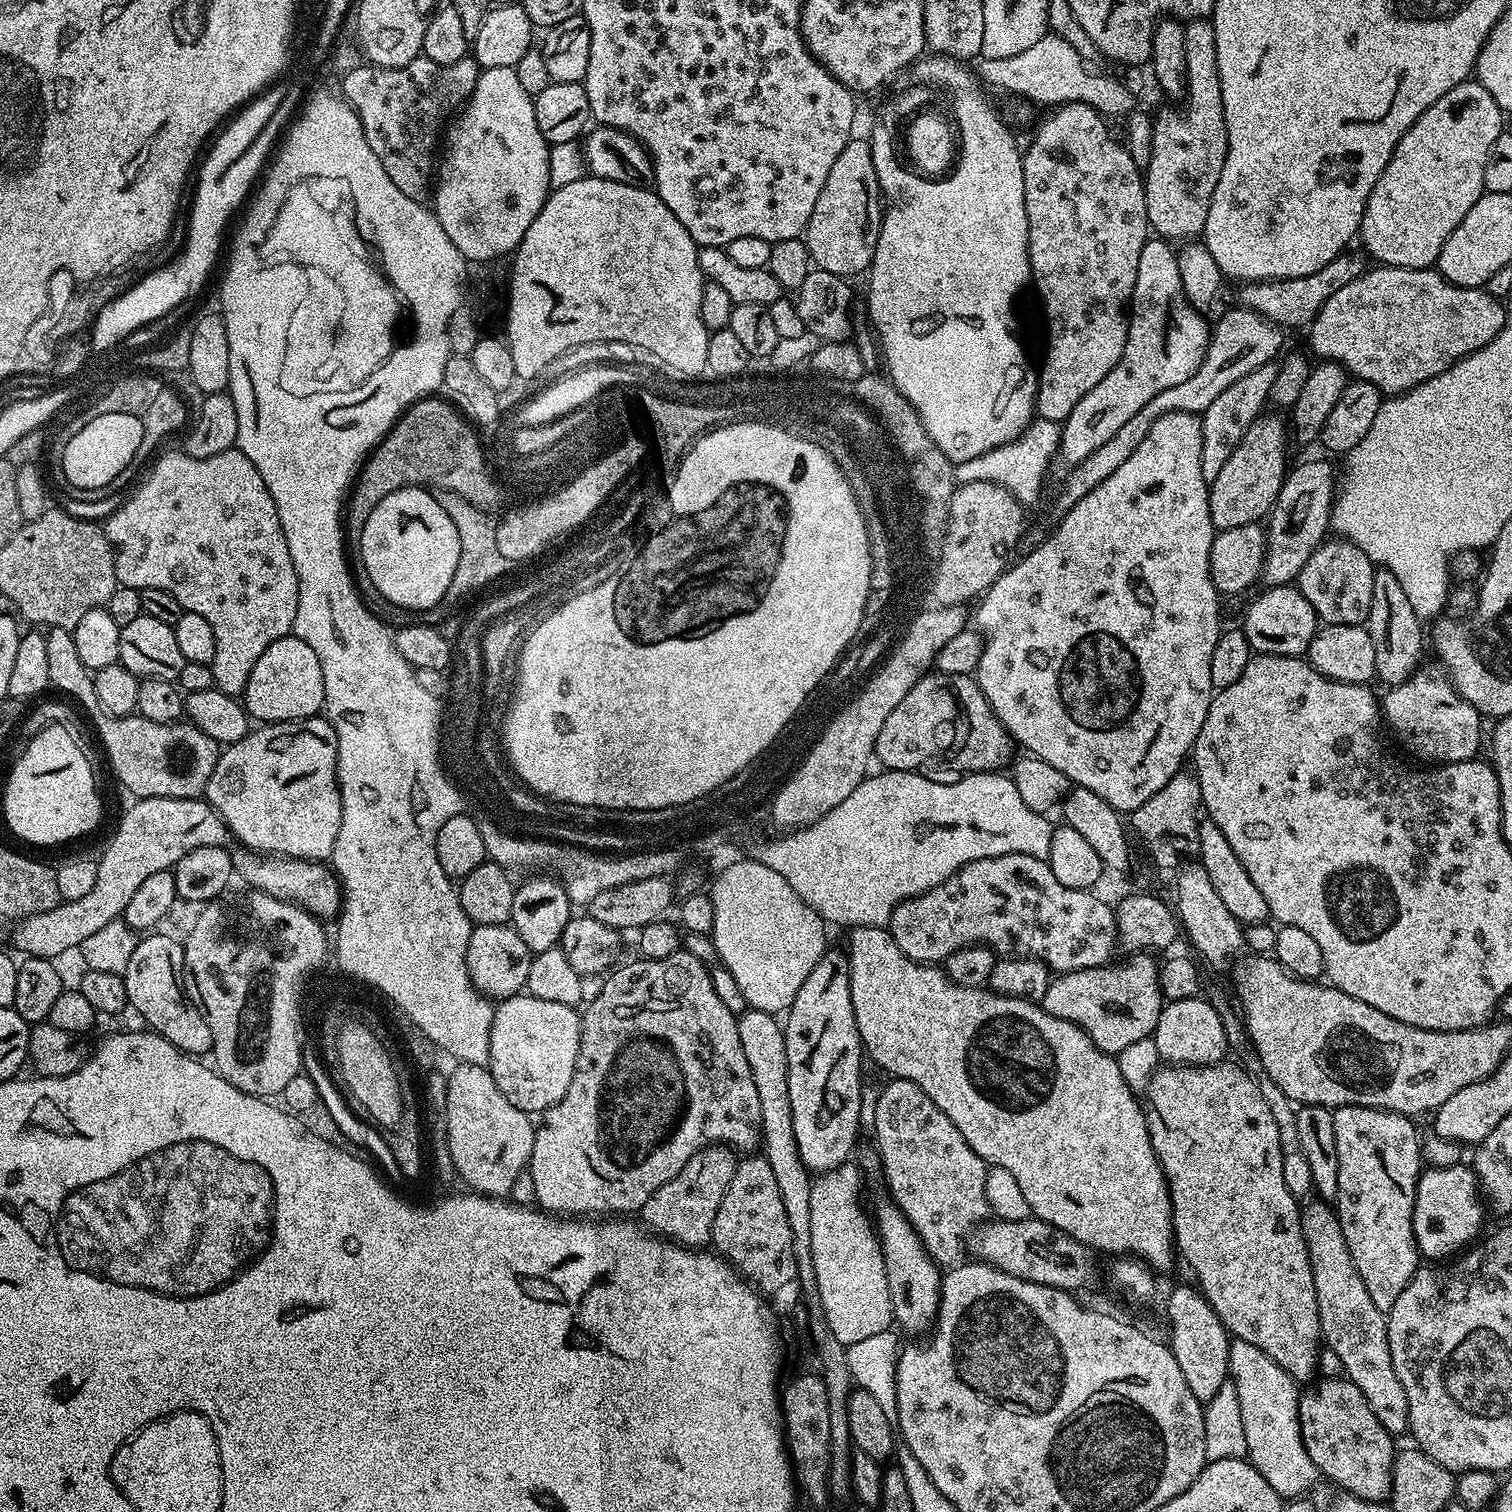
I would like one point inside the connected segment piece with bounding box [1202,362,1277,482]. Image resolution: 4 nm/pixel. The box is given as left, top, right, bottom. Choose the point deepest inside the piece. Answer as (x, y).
(1224, 424)

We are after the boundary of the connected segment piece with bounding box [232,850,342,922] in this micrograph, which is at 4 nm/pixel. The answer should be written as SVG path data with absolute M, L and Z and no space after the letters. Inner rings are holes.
M251 850L239 851L232 852L232 867L235 875L239 879L241 876L249 884L249 889L265 892L279 900L291 900L324 922L339 917L342 907L340 882L327 863L315 860L290 860L287 856L271 854L263 856Z

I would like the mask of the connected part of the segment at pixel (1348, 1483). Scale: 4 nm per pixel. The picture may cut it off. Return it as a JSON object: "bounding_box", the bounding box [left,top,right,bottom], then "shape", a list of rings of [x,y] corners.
{"bounding_box":[1300,1378,1398,1502],"shape":[[[1324,1378],[1317,1388],[1305,1391],[1300,1397],[1300,1429],[1302,1442],[1306,1446],[1306,1454],[1310,1454],[1310,1462],[1314,1462],[1317,1473],[1328,1480],[1333,1480],[1340,1487],[1341,1493],[1357,1496],[1360,1500],[1384,1502],[1392,1495],[1392,1471],[1398,1451],[1397,1441],[1391,1432],[1374,1418],[1374,1410],[1370,1410],[1370,1402],[1366,1402],[1362,1390],[1354,1386],[1347,1378]]]}

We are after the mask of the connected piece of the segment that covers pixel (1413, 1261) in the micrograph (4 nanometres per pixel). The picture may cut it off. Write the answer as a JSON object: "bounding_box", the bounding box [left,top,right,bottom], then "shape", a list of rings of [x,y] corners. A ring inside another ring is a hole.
{"bounding_box":[1331,1106,1422,1312],"shape":[[[1342,1106],[1332,1113],[1334,1134],[1331,1143],[1336,1143],[1336,1162],[1338,1172],[1338,1192],[1334,1201],[1336,1216],[1340,1219],[1346,1246],[1350,1246],[1350,1258],[1366,1282],[1366,1291],[1378,1310],[1387,1312],[1398,1302],[1398,1294],[1406,1290],[1410,1278],[1421,1267],[1422,1257],[1416,1248],[1412,1211],[1416,1201],[1416,1187],[1420,1181],[1420,1140],[1416,1128],[1409,1117],[1397,1112],[1387,1112],[1377,1108],[1362,1106]]]}

